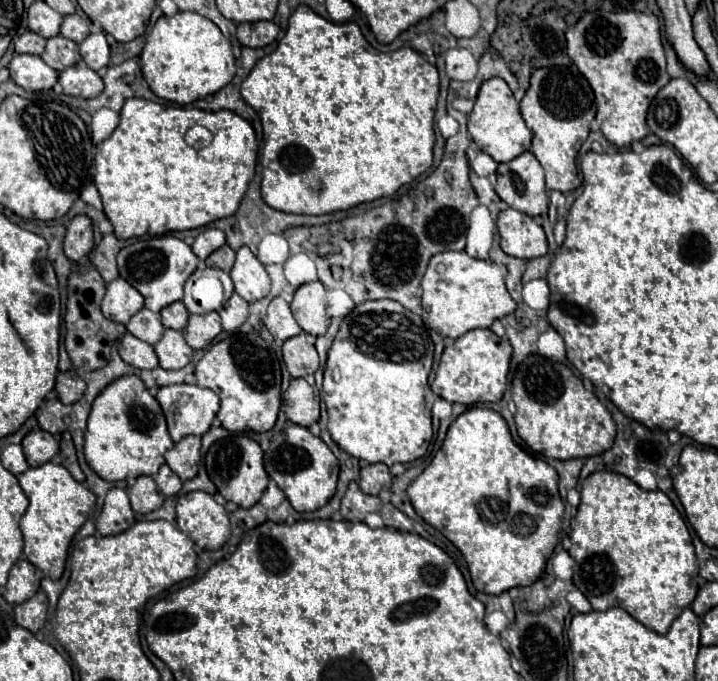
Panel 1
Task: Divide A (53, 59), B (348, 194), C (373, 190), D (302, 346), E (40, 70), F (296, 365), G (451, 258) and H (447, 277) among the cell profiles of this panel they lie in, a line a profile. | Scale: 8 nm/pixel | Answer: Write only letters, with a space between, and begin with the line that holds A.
A
B C
D F
E
G H

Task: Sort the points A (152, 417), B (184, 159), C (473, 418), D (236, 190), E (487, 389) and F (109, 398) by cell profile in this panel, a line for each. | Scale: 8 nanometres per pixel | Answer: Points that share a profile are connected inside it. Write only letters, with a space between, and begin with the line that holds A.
A F
B D
C
E

